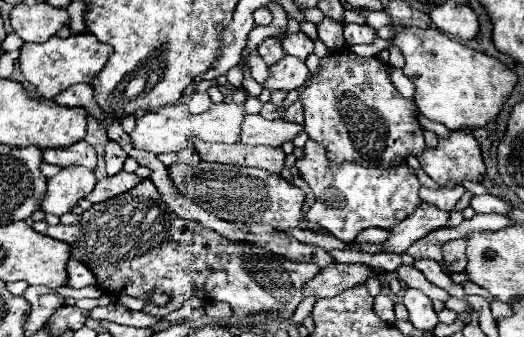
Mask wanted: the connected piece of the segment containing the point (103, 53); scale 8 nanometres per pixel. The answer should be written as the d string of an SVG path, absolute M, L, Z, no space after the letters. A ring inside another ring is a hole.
M88 33L70 35L68 39L60 39L54 35L44 43L24 43L20 49L18 61L20 61L24 79L32 83L44 99L52 99L74 83L90 85L92 79L104 67L104 61L108 61L110 53L112 53L112 47L100 43L98 39L92 39L92 35Z

